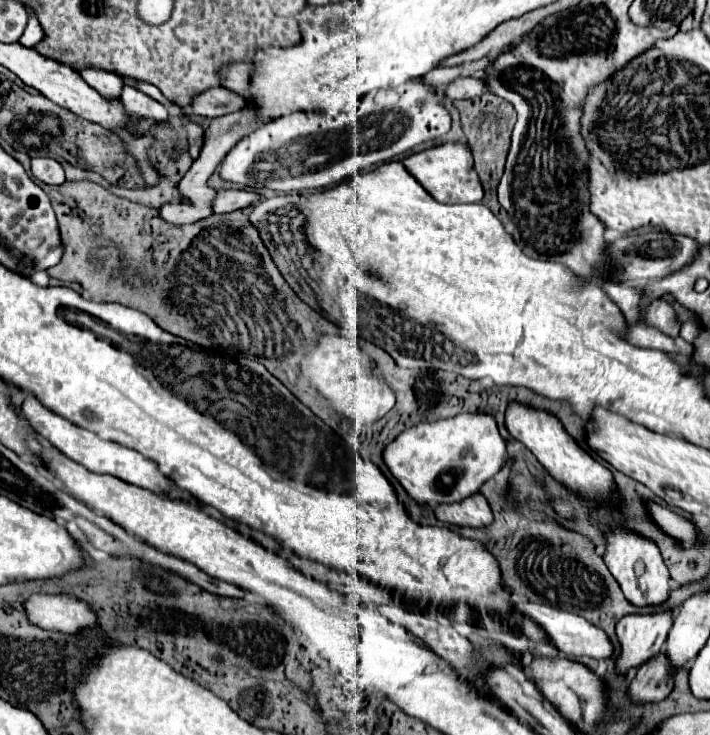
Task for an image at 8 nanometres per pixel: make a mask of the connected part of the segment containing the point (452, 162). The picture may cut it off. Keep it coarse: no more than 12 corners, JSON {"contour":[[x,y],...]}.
{"contour":[[464,142],[402,164],[438,202],[480,202],[482,184]]}

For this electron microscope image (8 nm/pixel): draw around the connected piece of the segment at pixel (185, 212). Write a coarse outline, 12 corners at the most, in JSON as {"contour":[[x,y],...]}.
{"contour":[[160,208],[160,218],[174,226],[194,224],[198,208]]}

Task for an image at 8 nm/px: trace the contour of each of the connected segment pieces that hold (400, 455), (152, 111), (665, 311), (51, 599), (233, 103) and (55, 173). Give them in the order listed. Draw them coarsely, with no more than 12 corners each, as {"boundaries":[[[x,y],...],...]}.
{"boundaries":[[[488,414],[404,430],[382,452],[416,504],[478,492],[506,462]],[[132,86],[120,100],[134,126],[132,136],[144,136],[168,120],[160,102]],[[662,298],[650,304],[646,322],[666,336],[678,336],[680,322]],[[32,594],[26,618],[70,636],[94,630],[96,612],[72,594]],[[222,86],[194,96],[190,112],[212,118],[242,110],[242,96]],[[32,158],[32,176],[44,184],[64,184],[54,158]]]}

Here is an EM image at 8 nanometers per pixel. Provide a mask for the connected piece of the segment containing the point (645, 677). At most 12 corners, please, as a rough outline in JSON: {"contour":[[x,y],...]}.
{"contour":[[664,654],[640,666],[628,686],[636,704],[654,704],[672,692]]}

